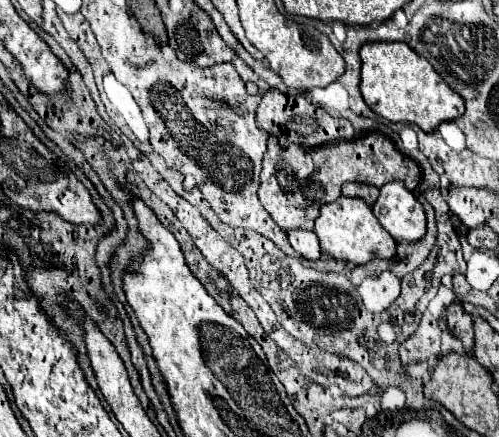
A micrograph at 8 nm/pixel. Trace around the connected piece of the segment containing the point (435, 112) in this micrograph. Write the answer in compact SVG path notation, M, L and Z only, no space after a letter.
M364 43L362 57L362 83L360 91L366 105L388 121L402 121L418 125L422 131L432 133L440 123L454 121L464 113L464 99L440 79L434 67L420 57L408 43Z

